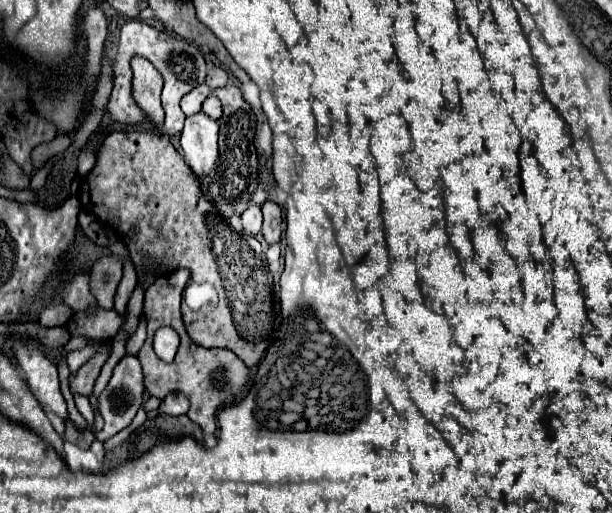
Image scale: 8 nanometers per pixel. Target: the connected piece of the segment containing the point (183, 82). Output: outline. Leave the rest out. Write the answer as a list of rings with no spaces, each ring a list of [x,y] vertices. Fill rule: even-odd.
[[[127,21],[121,27],[121,39],[119,39],[119,53],[117,53],[117,65],[115,65],[115,75],[117,77],[125,77],[129,79],[131,69],[129,69],[129,61],[131,57],[141,55],[145,59],[149,59],[157,71],[161,71],[163,75],[163,109],[165,109],[165,123],[161,127],[161,131],[165,135],[177,135],[183,129],[183,121],[185,121],[185,113],[179,107],[179,101],[185,93],[189,93],[191,89],[195,89],[199,83],[203,83],[205,75],[207,75],[207,63],[203,53],[189,41],[175,37],[171,33],[159,31],[143,21]]]

